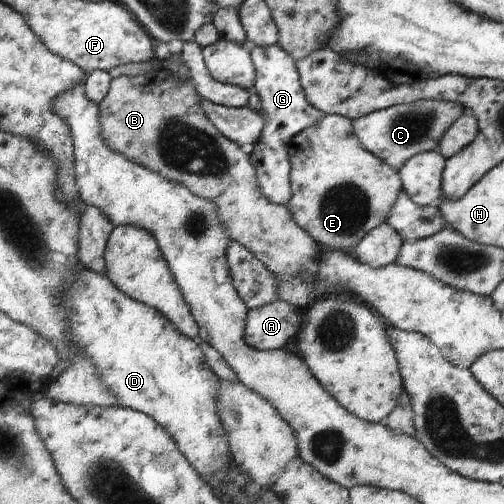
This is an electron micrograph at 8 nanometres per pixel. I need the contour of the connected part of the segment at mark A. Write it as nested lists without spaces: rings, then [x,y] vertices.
[[[274,301],[257,309],[249,309],[245,324],[245,341],[259,351],[282,348],[290,338],[296,337],[302,324],[303,311],[286,301]]]

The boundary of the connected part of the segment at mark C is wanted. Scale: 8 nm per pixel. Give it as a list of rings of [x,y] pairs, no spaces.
[[[418,99],[411,103],[377,110],[351,121],[354,134],[359,138],[362,148],[399,171],[415,154],[438,150],[439,140],[444,133],[466,111],[462,104],[454,101]]]

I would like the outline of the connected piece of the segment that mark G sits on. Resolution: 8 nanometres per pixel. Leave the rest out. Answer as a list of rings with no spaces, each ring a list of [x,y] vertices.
[[[277,44],[267,47],[252,46],[250,54],[256,71],[256,93],[261,102],[262,114],[267,120],[254,144],[250,160],[255,166],[261,193],[271,203],[286,206],[292,196],[289,142],[293,135],[319,123],[326,114],[306,100],[293,58]]]

